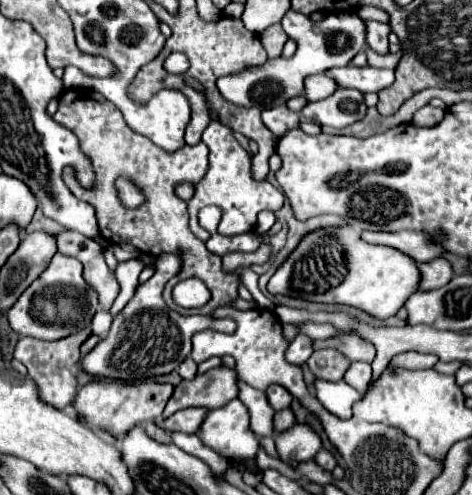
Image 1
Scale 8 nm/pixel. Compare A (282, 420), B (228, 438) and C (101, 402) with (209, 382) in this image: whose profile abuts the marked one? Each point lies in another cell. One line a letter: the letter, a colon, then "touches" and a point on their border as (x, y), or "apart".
A: apart
B: touches (223, 405)
C: touches (167, 402)

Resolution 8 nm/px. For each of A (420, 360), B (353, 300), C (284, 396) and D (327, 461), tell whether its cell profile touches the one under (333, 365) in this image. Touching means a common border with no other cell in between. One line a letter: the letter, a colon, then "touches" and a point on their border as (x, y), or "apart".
A: apart
B: apart
C: apart
D: apart

